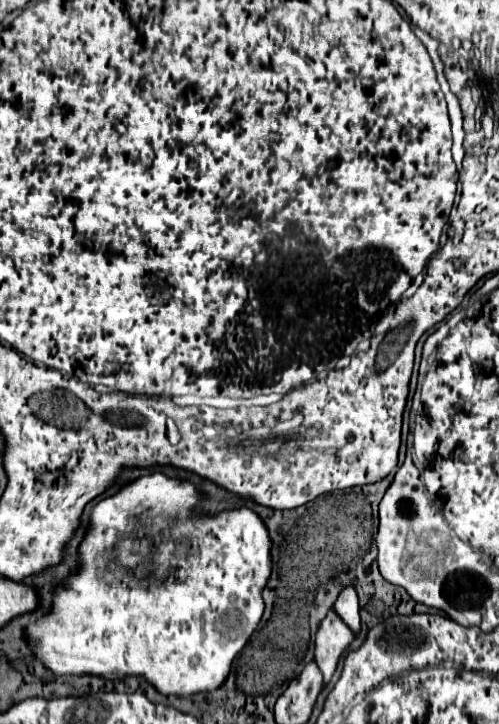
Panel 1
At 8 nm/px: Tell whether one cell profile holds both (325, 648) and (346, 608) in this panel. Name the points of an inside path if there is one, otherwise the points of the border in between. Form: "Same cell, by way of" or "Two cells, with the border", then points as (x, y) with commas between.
Two cells, with the border (332, 609), (340, 616), (340, 619), (342, 619), (342, 621), (352, 630), (352, 633), (355, 636)

